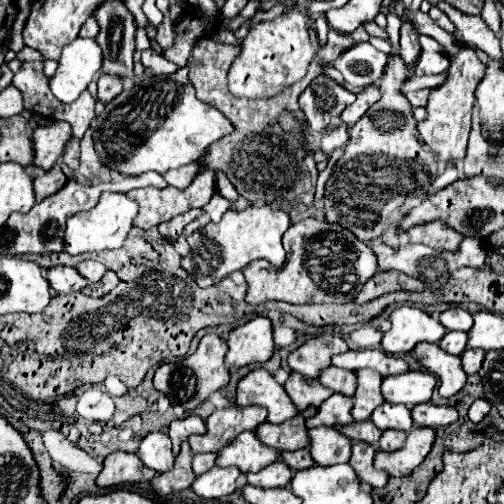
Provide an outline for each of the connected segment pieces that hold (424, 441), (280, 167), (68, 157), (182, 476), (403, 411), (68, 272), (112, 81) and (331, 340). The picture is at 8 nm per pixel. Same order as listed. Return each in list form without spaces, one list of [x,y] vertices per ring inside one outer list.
[[[414,427],[402,449],[386,453],[386,451],[378,451],[374,465],[376,469],[386,471],[390,477],[408,477],[412,475],[412,471],[426,459],[428,451],[432,449],[436,431],[430,427]]]
[[[364,27],[356,29],[352,35],[342,35],[342,33],[332,31],[328,35],[326,47],[320,49],[316,53],[316,57],[310,61],[306,77],[300,79],[296,85],[290,85],[288,89],[284,89],[284,93],[278,93],[272,99],[232,97],[232,93],[228,91],[226,75],[228,75],[232,61],[238,57],[240,47],[216,43],[212,39],[200,41],[192,51],[192,63],[188,65],[190,67],[188,79],[192,81],[198,99],[216,107],[224,117],[228,117],[228,121],[232,121],[232,125],[234,125],[234,131],[232,131],[232,135],[222,137],[216,145],[210,145],[208,155],[202,157],[200,161],[182,165],[180,169],[167,171],[164,175],[167,184],[176,187],[176,189],[186,189],[196,177],[196,173],[200,173],[200,169],[208,167],[212,171],[224,171],[226,177],[230,179],[230,183],[236,187],[236,191],[250,205],[254,205],[258,201],[274,203],[276,199],[282,199],[282,201],[288,201],[288,203],[312,205],[314,189],[316,189],[316,177],[318,177],[316,163],[306,163],[306,157],[312,157],[312,153],[304,153],[304,147],[300,147],[298,137],[284,133],[284,129],[280,129],[278,117],[280,117],[280,113],[284,113],[284,109],[288,109],[290,113],[296,113],[296,119],[306,127],[308,123],[304,121],[304,113],[298,107],[300,93],[318,75],[324,75],[324,69],[322,69],[324,65],[332,65],[332,61],[336,61],[336,57],[340,53],[344,53],[344,49],[350,49],[352,45],[356,45],[360,41],[368,41],[368,33],[364,31]]]
[[[72,139],[66,147],[64,147],[63,161],[68,167],[76,167],[79,165],[80,157],[80,141]]]
[[[184,441],[181,445],[180,455],[176,456],[174,469],[158,475],[156,479],[152,479],[152,485],[154,485],[154,489],[156,489],[160,495],[168,495],[168,493],[172,493],[172,491],[182,491],[182,489],[190,487],[194,479],[196,479],[196,475],[194,475],[194,471],[192,471],[190,445],[188,441]]]
[[[384,403],[376,407],[376,411],[370,417],[374,425],[382,431],[386,429],[398,429],[398,431],[410,431],[412,429],[412,413],[410,407],[406,405],[394,405],[394,403]]]
[[[52,267],[48,269],[48,275],[46,275],[50,287],[58,293],[58,295],[64,295],[64,293],[72,293],[72,291],[80,291],[82,287],[88,285],[88,281],[84,281],[84,277],[80,277],[80,273],[76,273],[74,267]]]
[[[100,75],[100,79],[98,79],[98,101],[102,101],[106,105],[116,95],[120,95],[122,89],[124,89],[124,81],[120,77],[112,77],[112,75],[104,77],[104,75]]]
[[[322,333],[308,339],[302,347],[298,347],[290,357],[290,369],[302,373],[308,379],[318,379],[322,369],[330,367],[330,359],[336,353],[348,351],[346,341],[334,333]]]

